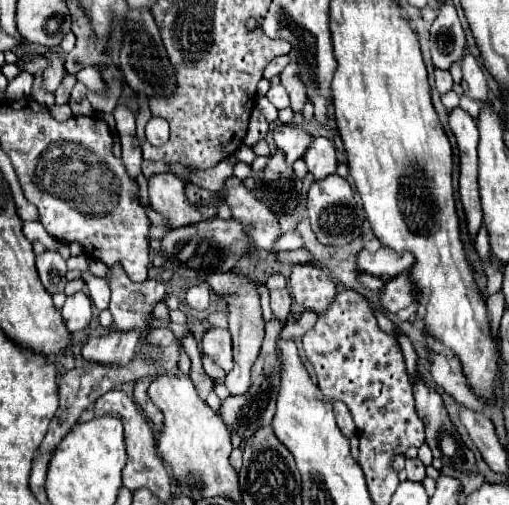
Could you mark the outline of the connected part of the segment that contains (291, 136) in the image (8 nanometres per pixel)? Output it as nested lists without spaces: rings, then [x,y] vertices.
[[[283,123],[275,125],[271,135],[273,135],[277,149],[285,153],[287,165],[293,165],[297,159],[301,159],[311,143],[311,135],[307,131],[291,127],[291,125],[283,125]]]

